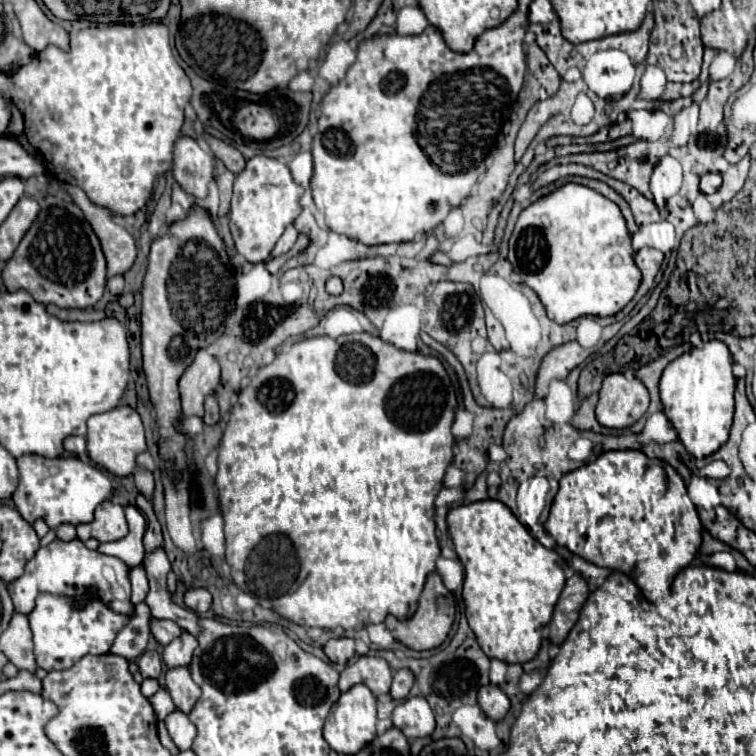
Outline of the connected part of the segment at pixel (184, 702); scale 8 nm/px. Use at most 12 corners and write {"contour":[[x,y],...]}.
{"contour":[[187,667],[169,669],[165,685],[173,703],[189,713],[201,695]]}

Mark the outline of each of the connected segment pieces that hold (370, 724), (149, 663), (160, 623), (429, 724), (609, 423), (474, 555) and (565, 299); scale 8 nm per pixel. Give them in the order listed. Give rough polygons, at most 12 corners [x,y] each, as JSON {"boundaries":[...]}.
{"boundaries":[[[365,685],[339,697],[323,737],[355,755],[375,737],[375,697]],[[145,651],[139,657],[143,677],[157,679],[163,663],[157,651]],[[149,619],[149,629],[159,645],[183,633],[169,619]],[[425,697],[393,709],[393,727],[407,739],[431,735],[435,715]],[[629,375],[603,379],[597,421],[633,425],[649,407],[647,387]],[[501,501],[451,507],[467,621],[527,663],[563,559]],[[565,183],[521,211],[509,263],[559,325],[641,283],[621,209]]]}

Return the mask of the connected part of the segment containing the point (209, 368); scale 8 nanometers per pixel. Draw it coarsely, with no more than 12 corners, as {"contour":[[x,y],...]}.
{"contour":[[201,349],[179,381],[181,415],[203,417],[221,381],[217,359]]}

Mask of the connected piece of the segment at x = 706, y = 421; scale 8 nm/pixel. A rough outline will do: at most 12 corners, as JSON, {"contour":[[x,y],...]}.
{"contour":[[707,341],[661,375],[663,413],[695,459],[729,439],[735,377]]}

